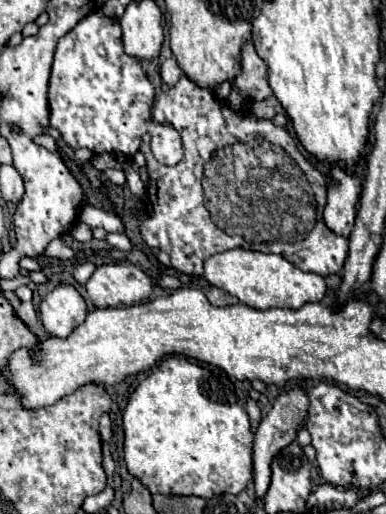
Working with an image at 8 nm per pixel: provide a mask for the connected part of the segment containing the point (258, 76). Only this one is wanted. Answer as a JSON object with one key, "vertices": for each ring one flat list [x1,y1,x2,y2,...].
{"vertices":[[252,42,242,46,242,74,234,78,234,88,246,100,266,100,272,96,272,88,268,86,268,68,256,54]]}

